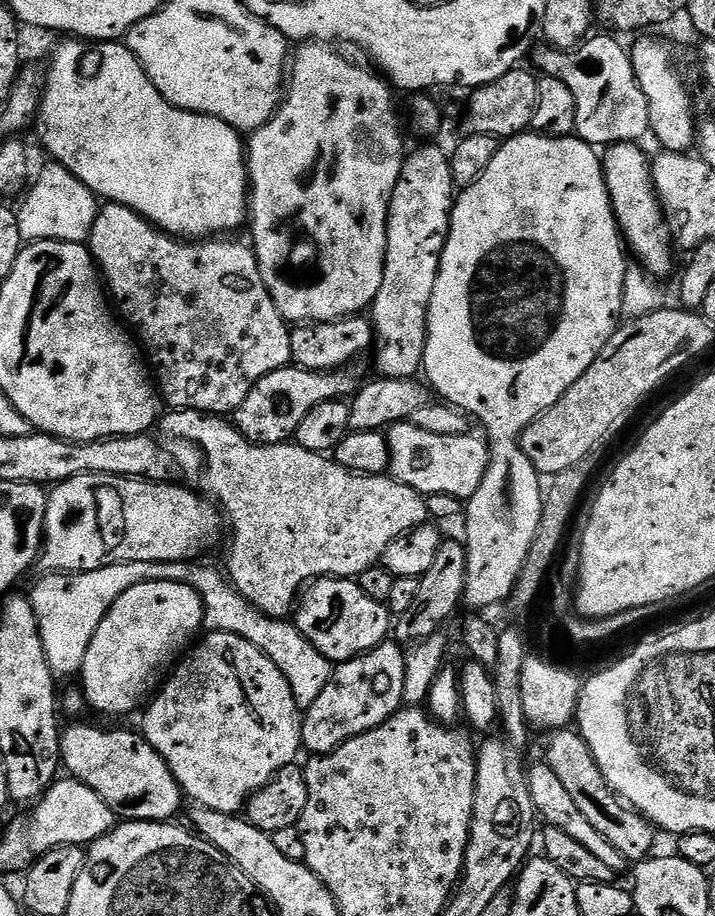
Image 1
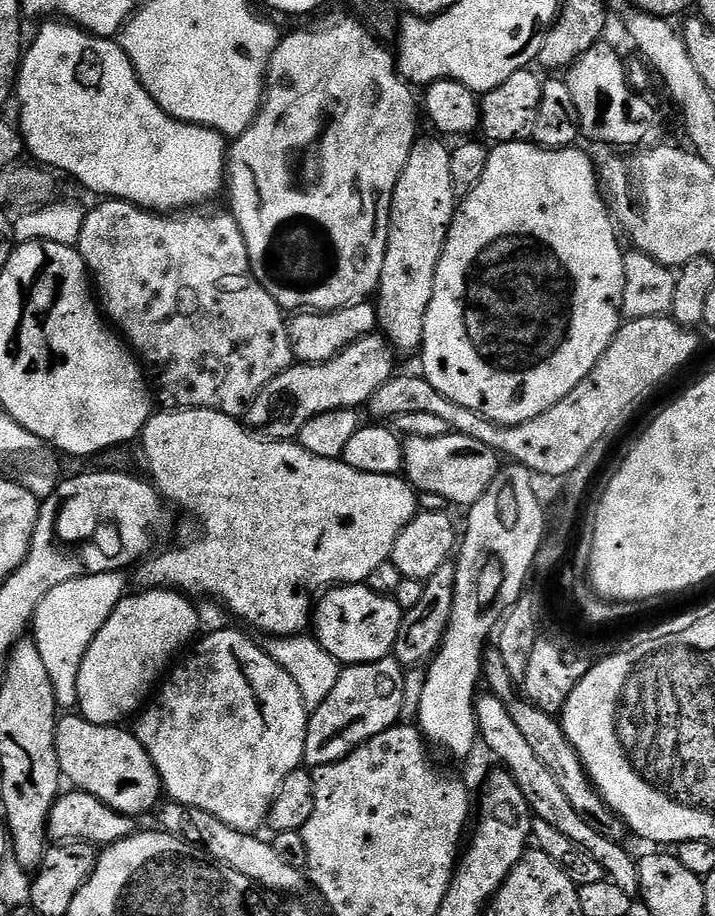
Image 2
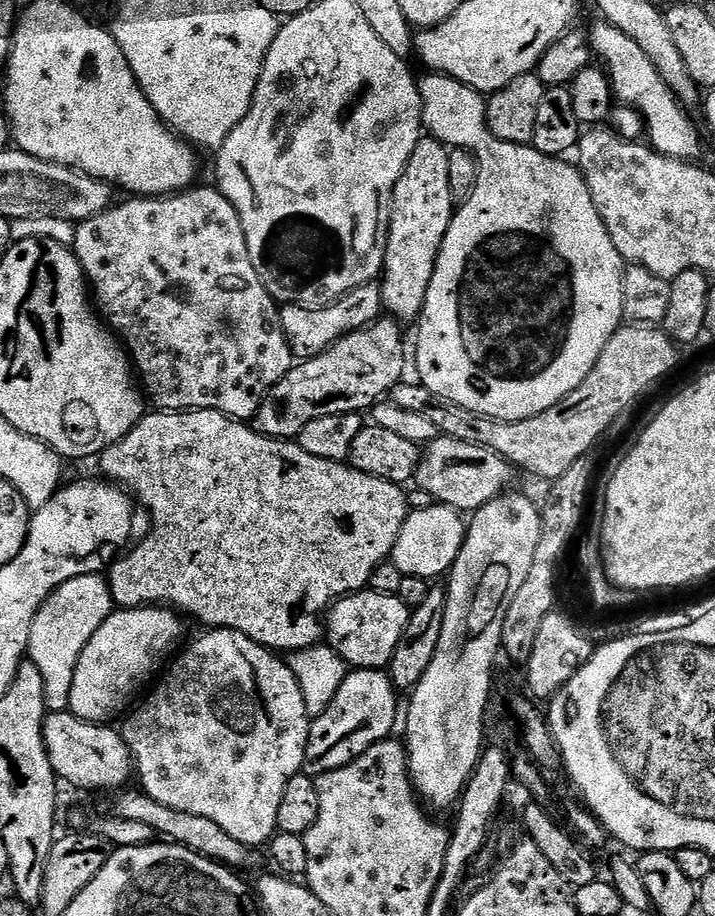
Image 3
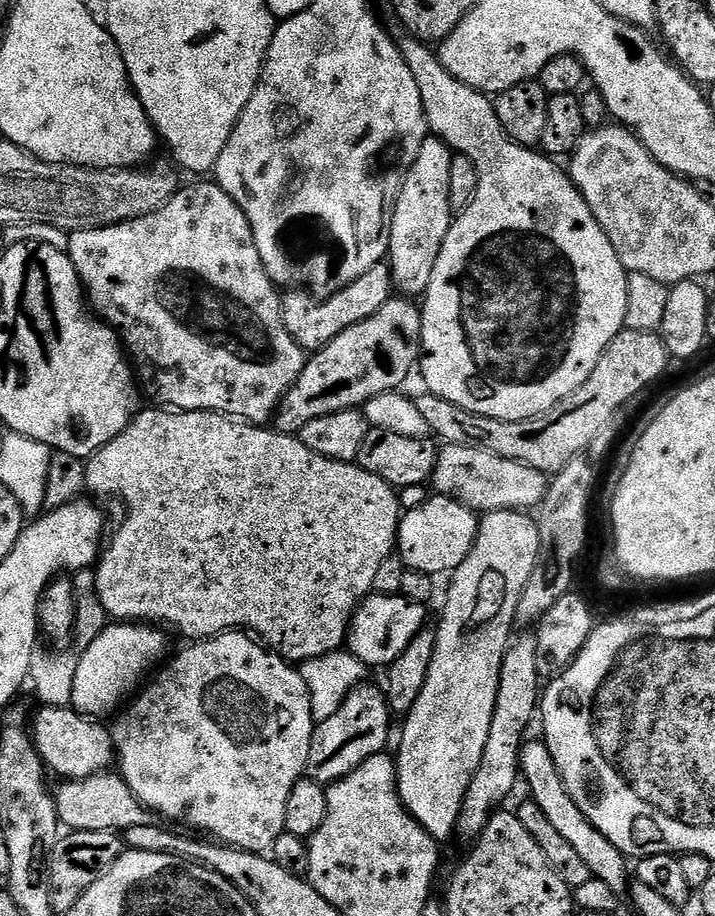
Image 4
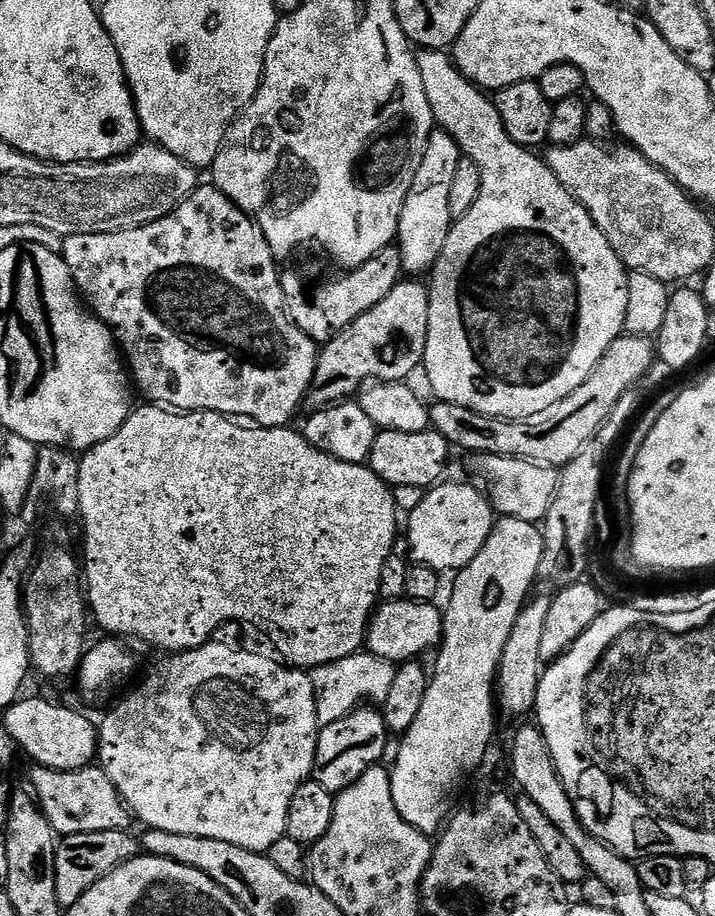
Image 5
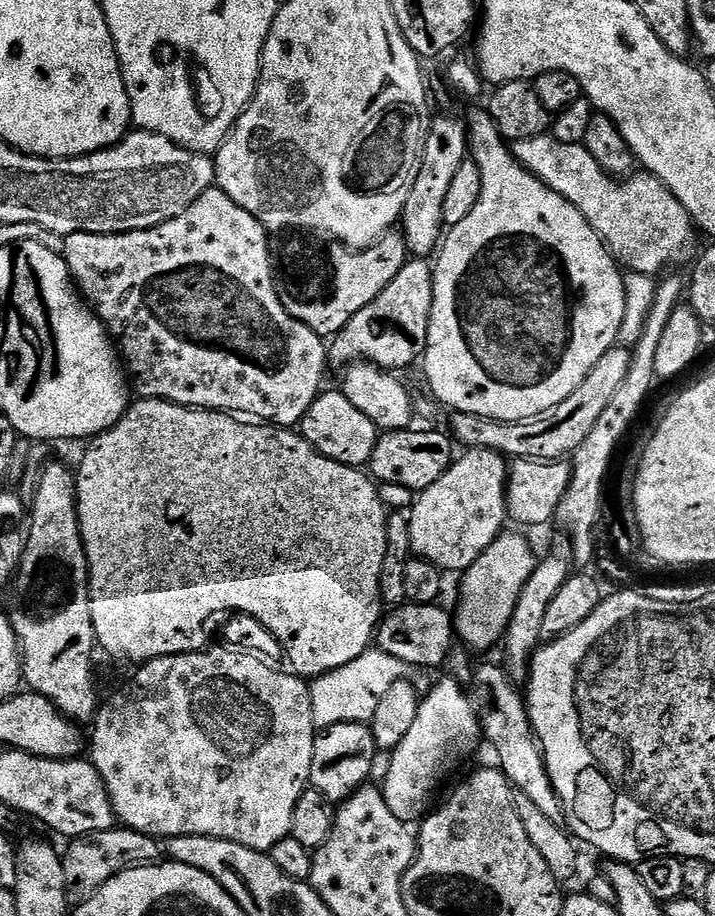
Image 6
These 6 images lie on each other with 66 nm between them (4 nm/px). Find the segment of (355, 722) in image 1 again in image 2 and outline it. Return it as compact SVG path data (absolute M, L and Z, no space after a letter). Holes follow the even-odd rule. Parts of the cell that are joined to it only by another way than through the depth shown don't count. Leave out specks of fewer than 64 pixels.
M395 656L378 662L350 664L341 671L334 690L322 706L311 709L306 730L304 764L309 769L326 766L349 756L358 746L370 742L382 730L393 728L402 714L403 684L406 670Z

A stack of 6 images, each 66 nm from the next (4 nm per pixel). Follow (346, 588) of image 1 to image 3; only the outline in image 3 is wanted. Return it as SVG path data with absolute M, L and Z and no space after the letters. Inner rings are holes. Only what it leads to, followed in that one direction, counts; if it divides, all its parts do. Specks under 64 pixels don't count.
M371 590L354 592L350 596L342 596L326 613L326 640L335 652L344 660L344 663L353 669L379 668L387 669L392 660L394 650L406 630L406 622L410 609L405 606L399 596L378 594Z

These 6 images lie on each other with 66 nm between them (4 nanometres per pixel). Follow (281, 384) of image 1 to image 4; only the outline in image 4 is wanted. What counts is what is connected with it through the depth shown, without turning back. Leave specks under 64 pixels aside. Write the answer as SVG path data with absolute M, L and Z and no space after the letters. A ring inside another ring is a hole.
M408 298L387 300L378 314L358 322L358 326L350 326L350 330L342 330L321 352L311 353L305 359L302 374L298 374L298 380L276 407L275 431L299 434L306 422L314 422L322 414L363 409L370 398L403 389L404 379L414 372L422 355L421 309L412 304L415 303Z

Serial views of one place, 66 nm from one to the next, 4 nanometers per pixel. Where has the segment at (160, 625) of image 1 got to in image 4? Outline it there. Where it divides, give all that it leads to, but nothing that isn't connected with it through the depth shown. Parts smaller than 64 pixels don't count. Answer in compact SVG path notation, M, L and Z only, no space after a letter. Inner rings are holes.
M112 622L103 628L90 642L90 646L79 653L74 674L74 694L71 707L81 716L104 718L100 716L110 715L111 717L141 687L140 679L148 671L151 673L165 659L164 636L160 632L163 631L159 627L148 622Z

